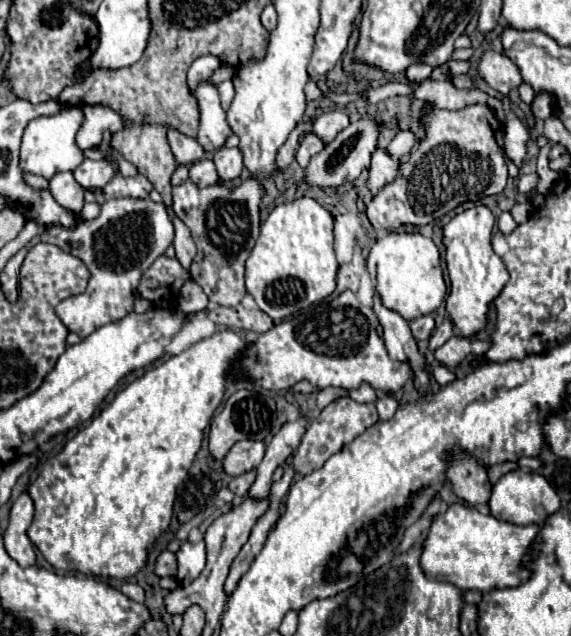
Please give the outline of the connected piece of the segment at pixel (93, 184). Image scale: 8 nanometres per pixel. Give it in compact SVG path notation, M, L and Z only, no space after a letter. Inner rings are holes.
M84 160L72 174L82 188L100 188L116 170L118 168L114 164L108 164L108 160Z

